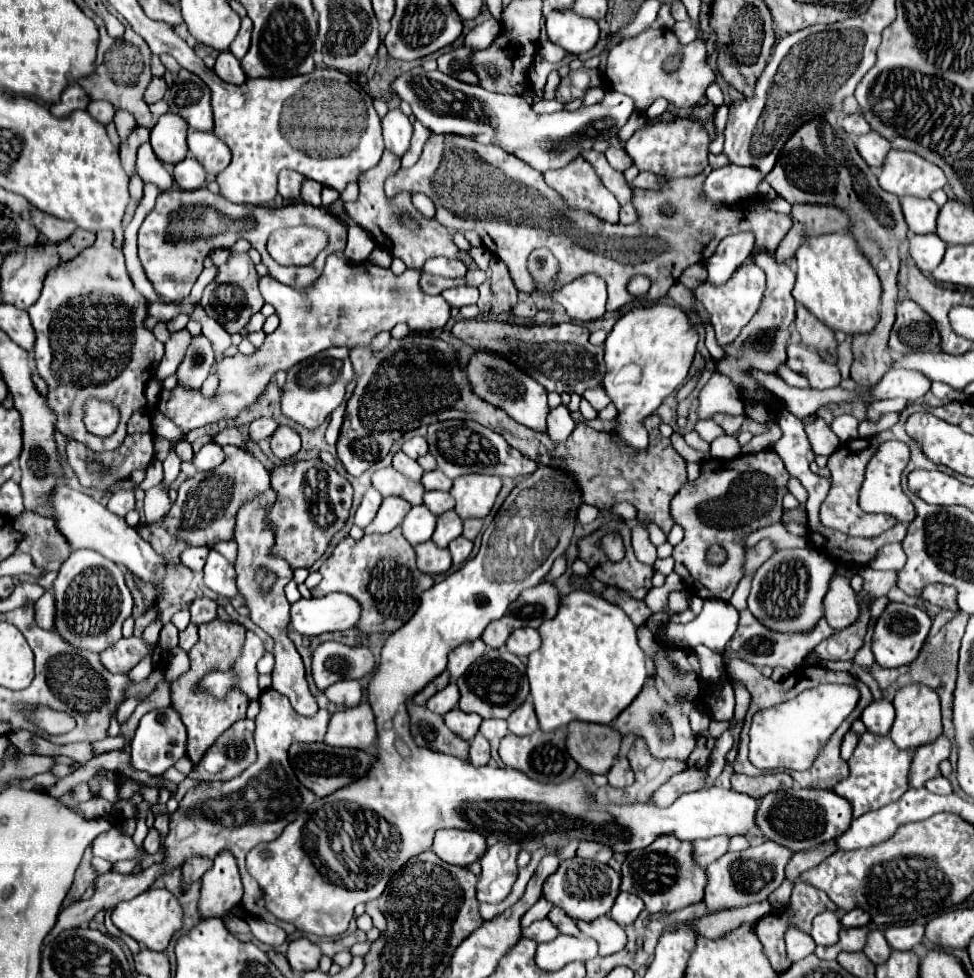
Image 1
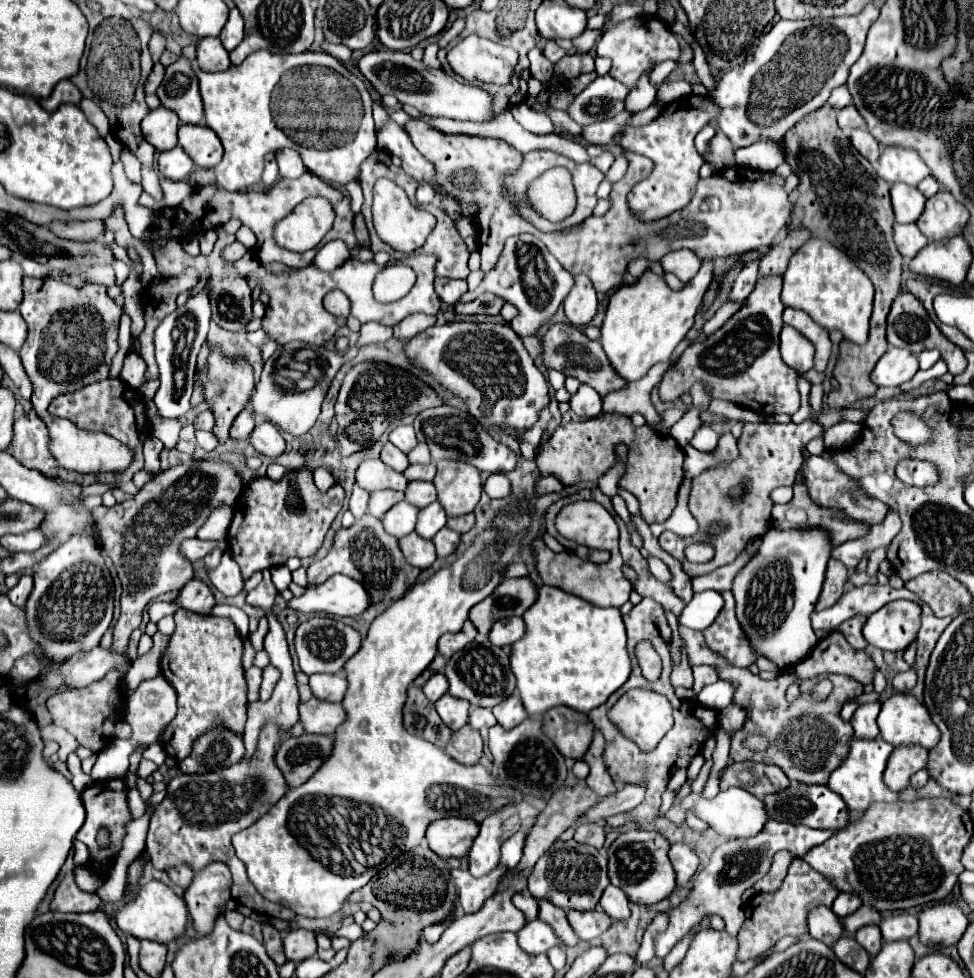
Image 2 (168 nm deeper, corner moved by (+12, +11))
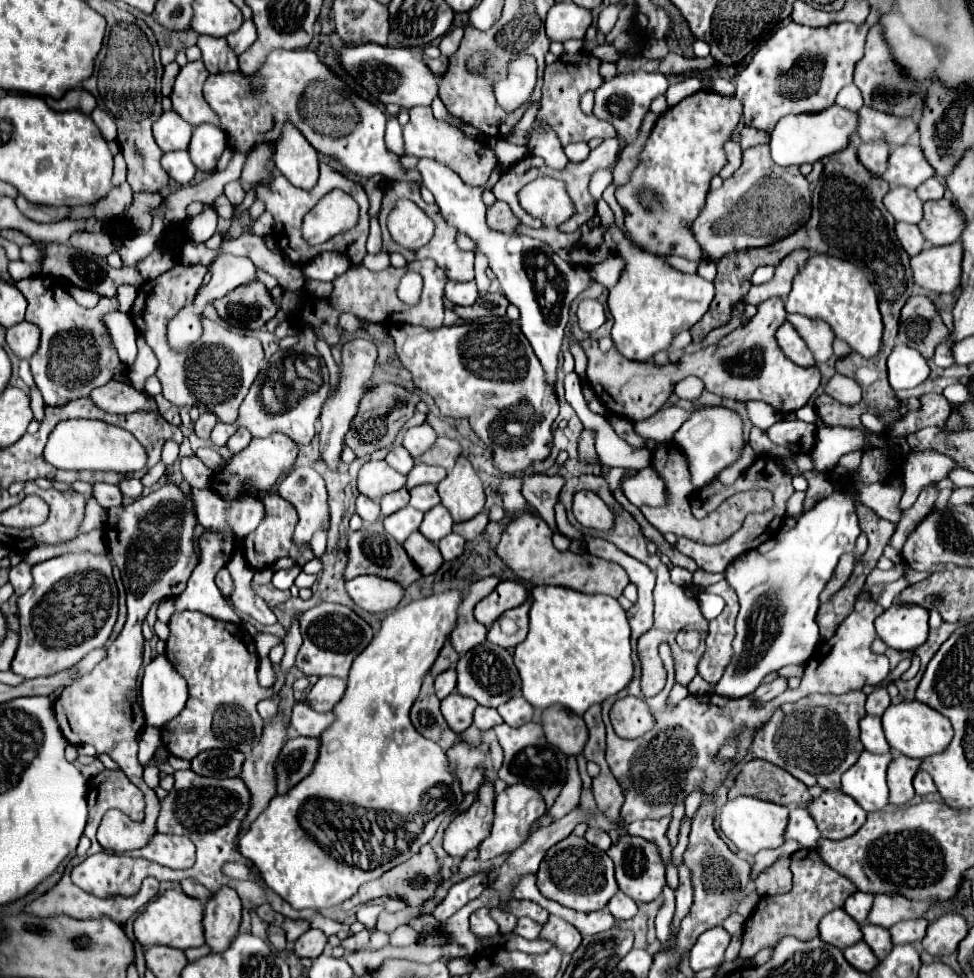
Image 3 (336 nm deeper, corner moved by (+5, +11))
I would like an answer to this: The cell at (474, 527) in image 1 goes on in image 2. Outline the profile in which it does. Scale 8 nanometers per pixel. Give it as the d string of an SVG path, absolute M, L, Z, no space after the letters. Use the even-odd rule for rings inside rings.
M465 514L465 516L457 516L457 518L449 518L447 520L447 528L453 528L459 534L467 532L473 524L475 524L475 516L473 514Z

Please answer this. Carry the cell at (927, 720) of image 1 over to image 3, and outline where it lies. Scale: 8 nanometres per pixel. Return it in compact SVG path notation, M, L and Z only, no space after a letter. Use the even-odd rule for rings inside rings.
M916 700L900 702L896 706L892 704L882 716L882 726L884 726L884 734L886 734L890 748L898 750L900 754L904 754L908 758L920 758L922 760L930 754L940 754L952 742L950 720L946 716L942 716L940 712L936 712L934 708L930 708L922 702L916 702Z

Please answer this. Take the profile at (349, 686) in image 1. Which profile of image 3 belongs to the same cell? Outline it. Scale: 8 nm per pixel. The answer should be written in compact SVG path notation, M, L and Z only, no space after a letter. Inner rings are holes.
M322 676L306 696L306 704L316 712L330 712L334 704L342 698L346 688L346 680L334 676Z

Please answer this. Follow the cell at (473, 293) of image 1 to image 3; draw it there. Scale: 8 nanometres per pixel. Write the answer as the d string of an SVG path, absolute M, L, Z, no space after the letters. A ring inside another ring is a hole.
M446 282L446 298L456 306L472 306L478 298L476 282Z

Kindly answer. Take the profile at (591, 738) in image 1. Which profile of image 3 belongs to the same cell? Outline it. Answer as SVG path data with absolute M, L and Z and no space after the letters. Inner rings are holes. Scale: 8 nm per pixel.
M554 704L542 712L542 728L546 740L560 748L564 754L580 754L588 740L588 728L580 716Z

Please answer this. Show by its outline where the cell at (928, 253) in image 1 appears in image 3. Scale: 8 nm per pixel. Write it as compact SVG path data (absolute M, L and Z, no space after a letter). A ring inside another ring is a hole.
M898 222L894 230L896 230L896 236L898 236L898 240L900 240L902 248L904 248L910 256L914 256L914 254L922 252L922 248L926 246L926 240L924 240L922 232L918 230L918 226Z

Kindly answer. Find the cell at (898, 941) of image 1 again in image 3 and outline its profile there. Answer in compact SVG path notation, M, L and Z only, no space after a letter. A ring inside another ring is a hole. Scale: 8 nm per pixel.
M916 918L916 920L906 920L906 922L898 922L890 928L892 934L892 942L894 944L910 944L916 940L922 940L926 934L926 926L928 922L924 918Z

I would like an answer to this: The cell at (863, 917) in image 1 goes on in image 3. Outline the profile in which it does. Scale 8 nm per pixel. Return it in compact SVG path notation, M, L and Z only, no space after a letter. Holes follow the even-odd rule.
M858 890L852 896L848 896L848 900L844 904L844 910L862 926L862 924L868 922L868 912L872 908L872 900L874 900L874 896L870 892Z

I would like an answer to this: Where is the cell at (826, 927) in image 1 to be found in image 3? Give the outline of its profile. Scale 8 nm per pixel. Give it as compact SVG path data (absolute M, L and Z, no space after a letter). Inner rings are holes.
M832 910L820 922L820 938L844 950L862 940L862 932L860 926L854 920L850 920L850 916L846 916L844 910Z

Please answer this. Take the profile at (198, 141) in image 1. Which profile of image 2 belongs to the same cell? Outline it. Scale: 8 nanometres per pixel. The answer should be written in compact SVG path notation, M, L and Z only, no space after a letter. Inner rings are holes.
M181 124L179 144L199 168L213 168L223 156L221 140L209 126L203 124Z

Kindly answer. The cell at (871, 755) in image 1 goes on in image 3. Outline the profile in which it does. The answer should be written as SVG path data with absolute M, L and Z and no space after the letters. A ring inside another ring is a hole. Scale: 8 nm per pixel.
M862 752L858 762L842 774L842 792L852 796L866 812L876 812L888 804L886 768L892 754L878 756L872 752Z

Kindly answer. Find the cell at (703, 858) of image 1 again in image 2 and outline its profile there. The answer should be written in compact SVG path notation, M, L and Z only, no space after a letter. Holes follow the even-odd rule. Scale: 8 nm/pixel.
M675 842L669 850L669 858L677 874L677 886L685 886L699 868L699 856L695 848L685 842Z

